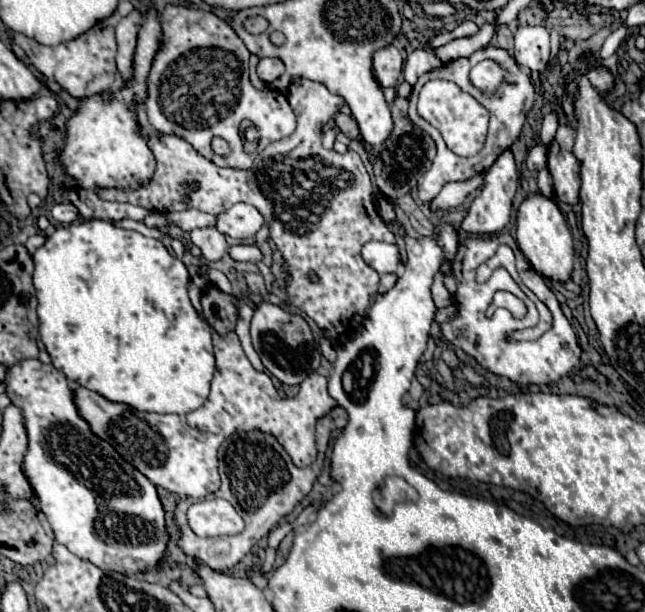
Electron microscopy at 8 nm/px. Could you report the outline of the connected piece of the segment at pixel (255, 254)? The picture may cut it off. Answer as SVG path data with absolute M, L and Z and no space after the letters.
M235 244L229 248L229 256L233 260L239 260L239 262L257 262L263 258L261 250L257 246L249 246L249 244Z

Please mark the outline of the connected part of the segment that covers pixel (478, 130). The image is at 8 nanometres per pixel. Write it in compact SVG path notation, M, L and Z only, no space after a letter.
M429 80L419 92L417 110L431 126L441 132L445 144L457 156L475 156L483 148L489 124L489 110L483 108L471 94L463 92L457 84L449 80Z

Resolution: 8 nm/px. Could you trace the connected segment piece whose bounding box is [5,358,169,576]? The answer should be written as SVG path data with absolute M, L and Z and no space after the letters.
M37 358L21 360L7 370L5 394L25 418L27 454L23 456L21 468L39 500L41 512L55 532L55 540L103 570L133 576L157 568L165 558L169 542L165 510L157 496L157 488L135 466L125 462L111 444L91 432L89 424L77 412L71 382L53 364L43 364Z

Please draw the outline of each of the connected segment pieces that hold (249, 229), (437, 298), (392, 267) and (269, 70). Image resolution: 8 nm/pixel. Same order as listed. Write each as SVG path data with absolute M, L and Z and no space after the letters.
M235 204L227 212L221 212L217 216L215 228L231 238L247 240L257 234L257 230L263 226L263 218L251 204Z
M445 264L443 268L441 268L441 272L437 274L437 278L435 278L435 282L433 282L433 286L431 286L431 292L433 292L433 302L435 302L435 306L437 308L445 308L445 306L449 306L449 292L447 292L447 288L443 286L443 276L445 274L449 274L451 272L451 266L449 264Z
M367 242L363 246L363 260L379 274L395 274L399 268L399 250L387 242Z
M261 58L259 66L257 66L257 74L263 82L273 82L277 80L281 74L285 72L285 64L279 58Z

